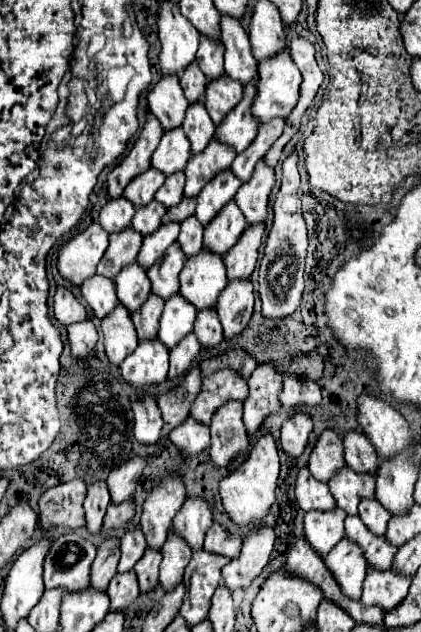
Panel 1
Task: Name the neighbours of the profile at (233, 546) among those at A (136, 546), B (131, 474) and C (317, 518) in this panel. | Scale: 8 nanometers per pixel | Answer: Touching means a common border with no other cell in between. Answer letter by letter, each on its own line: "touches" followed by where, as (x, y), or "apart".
A: apart
B: apart
C: apart

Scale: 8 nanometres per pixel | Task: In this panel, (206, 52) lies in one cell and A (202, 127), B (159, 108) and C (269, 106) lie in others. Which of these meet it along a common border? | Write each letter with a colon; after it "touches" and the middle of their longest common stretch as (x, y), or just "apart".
A: apart
B: apart
C: apart

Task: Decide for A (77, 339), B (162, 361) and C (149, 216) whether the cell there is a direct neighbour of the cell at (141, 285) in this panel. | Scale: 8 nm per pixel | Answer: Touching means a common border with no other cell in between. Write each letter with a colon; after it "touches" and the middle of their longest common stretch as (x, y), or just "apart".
A: apart
B: apart
C: apart

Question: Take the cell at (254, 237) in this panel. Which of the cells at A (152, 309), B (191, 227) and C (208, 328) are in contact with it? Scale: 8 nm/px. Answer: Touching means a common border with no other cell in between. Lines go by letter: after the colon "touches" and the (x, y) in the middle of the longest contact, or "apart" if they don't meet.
A: apart
B: apart
C: apart

